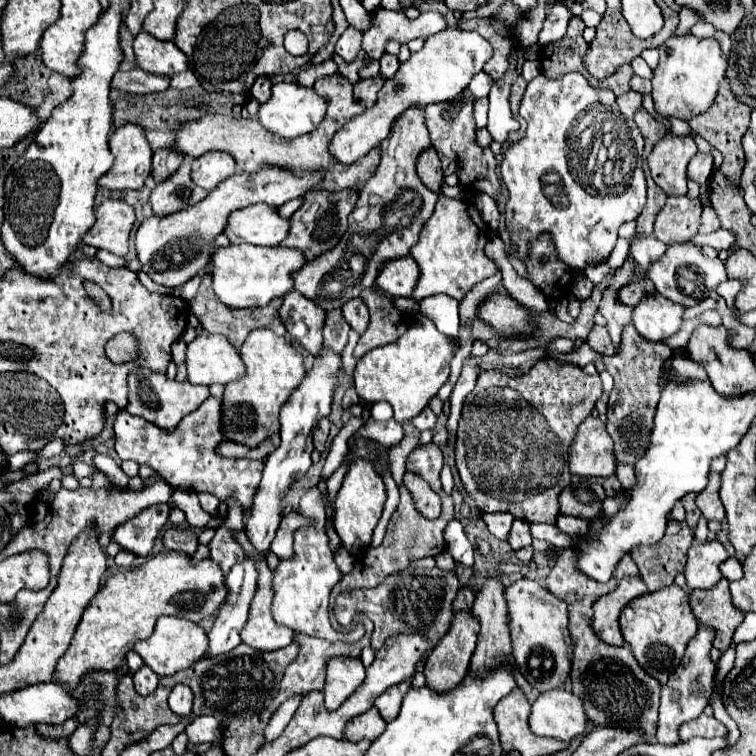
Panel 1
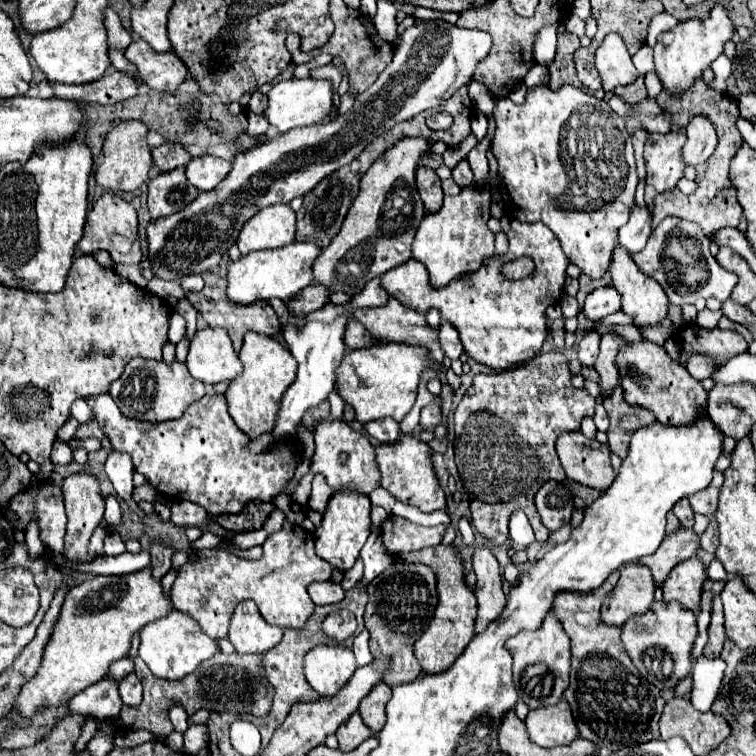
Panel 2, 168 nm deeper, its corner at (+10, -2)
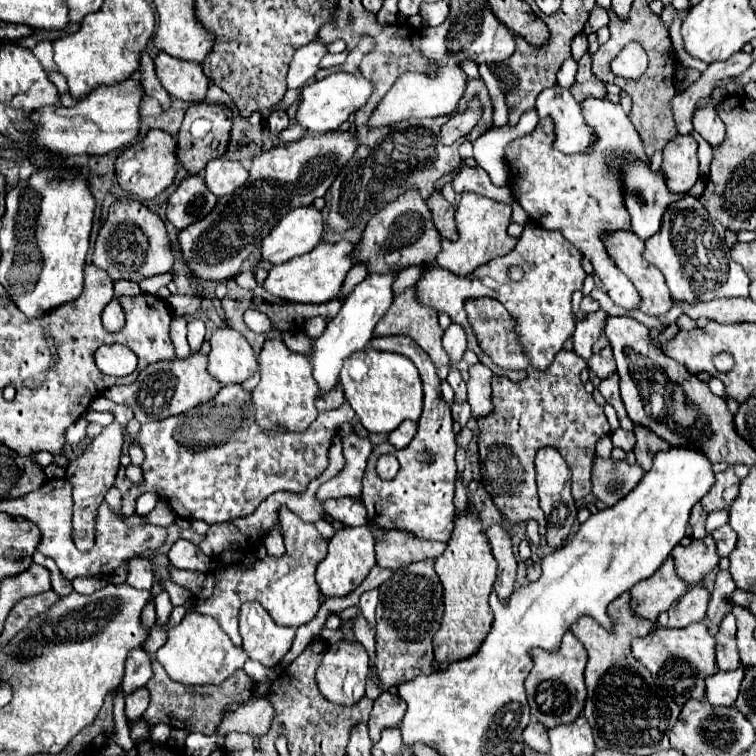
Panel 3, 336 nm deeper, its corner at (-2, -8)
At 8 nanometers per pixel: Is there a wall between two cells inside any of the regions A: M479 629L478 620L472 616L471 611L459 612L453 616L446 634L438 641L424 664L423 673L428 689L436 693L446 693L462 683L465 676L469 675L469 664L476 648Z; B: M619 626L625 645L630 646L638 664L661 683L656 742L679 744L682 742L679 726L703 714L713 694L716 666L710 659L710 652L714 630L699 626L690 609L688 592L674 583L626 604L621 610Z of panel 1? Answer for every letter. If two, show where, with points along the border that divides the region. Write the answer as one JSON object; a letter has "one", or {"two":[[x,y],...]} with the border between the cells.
{"A":"one","B":{"two":[[699,626],[687,642],[679,664],[661,685]]}}

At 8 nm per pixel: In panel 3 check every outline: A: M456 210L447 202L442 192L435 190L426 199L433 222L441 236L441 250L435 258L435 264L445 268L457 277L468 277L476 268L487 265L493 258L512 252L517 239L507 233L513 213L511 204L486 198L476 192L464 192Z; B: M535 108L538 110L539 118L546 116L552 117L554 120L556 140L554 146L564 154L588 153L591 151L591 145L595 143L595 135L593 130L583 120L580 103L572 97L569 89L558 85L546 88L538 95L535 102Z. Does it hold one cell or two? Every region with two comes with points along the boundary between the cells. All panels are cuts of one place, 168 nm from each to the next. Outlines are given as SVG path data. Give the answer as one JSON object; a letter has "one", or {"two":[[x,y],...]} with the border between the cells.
{"A":{"two":[[455,210],[454,225],[456,237],[441,238]]},"B":"one"}

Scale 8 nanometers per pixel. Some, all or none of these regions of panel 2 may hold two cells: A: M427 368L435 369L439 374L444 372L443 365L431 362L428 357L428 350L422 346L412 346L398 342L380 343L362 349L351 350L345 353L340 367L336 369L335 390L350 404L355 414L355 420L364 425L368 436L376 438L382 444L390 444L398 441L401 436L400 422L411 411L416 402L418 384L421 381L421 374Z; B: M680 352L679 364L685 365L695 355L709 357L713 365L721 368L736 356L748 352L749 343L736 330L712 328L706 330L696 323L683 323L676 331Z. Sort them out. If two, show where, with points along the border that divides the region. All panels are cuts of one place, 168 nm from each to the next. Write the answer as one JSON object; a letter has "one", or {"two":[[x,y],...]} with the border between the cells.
{"A":{"two":[[399,422],[387,417],[372,419],[364,425]]},"B":"one"}

